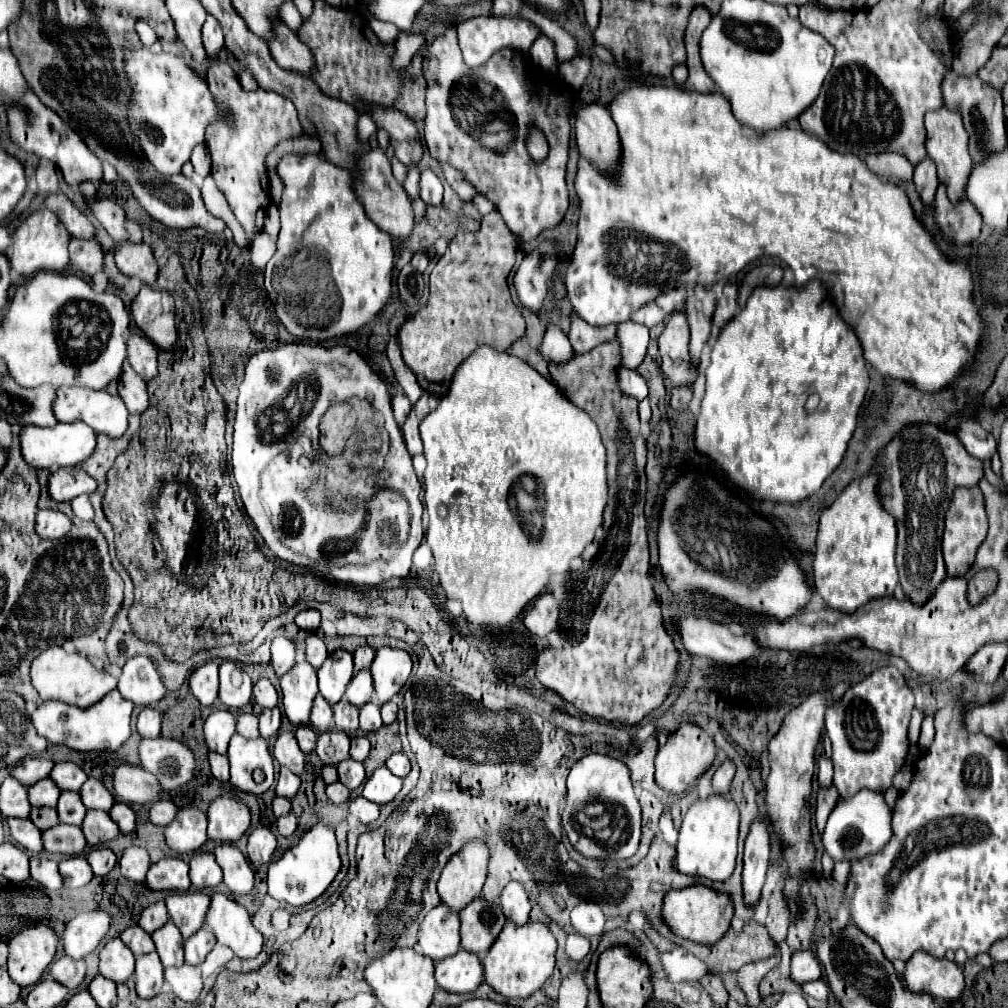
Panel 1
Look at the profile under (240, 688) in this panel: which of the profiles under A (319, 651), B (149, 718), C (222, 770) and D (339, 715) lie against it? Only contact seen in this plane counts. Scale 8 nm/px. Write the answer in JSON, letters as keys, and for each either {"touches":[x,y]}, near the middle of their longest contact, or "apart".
{"A":"apart","B":"apart","C":"apart","D":"apart"}

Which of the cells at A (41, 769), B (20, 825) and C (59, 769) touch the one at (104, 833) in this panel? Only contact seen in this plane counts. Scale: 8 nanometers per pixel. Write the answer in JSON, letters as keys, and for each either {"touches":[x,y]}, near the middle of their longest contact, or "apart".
{"A":"apart","B":"apart","C":"apart"}

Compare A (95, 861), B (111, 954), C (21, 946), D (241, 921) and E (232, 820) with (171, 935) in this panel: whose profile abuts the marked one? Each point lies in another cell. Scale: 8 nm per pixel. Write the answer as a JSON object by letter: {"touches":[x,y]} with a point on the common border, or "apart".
{"A":"apart","B":"apart","C":"apart","D":"apart","E":"apart"}

